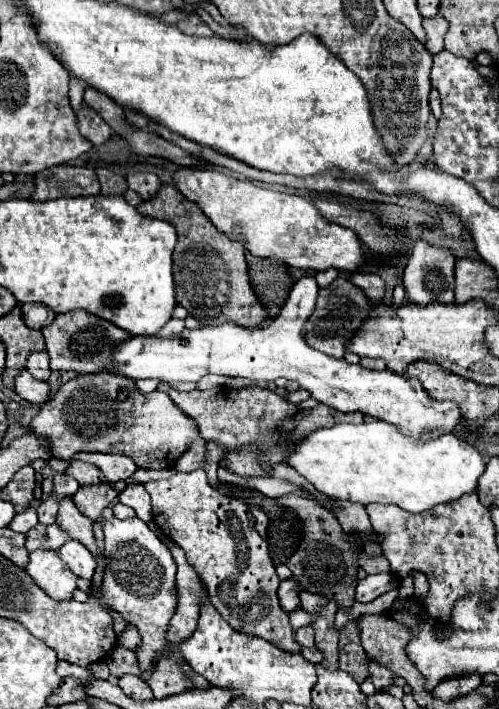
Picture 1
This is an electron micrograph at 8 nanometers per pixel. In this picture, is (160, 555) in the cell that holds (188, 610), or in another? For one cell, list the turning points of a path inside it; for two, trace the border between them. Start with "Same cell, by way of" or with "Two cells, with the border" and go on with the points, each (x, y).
Two cells, with the border (152, 529), (156, 536), (166, 543), (168, 550), (172, 553), (174, 562), (177, 564), (177, 574), (175, 577), (177, 608), (170, 620), (168, 629)

